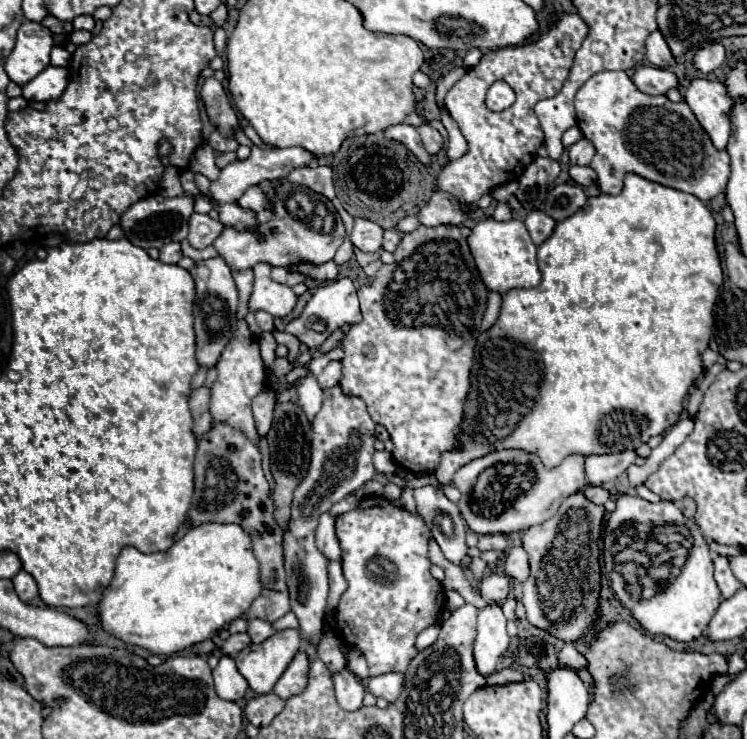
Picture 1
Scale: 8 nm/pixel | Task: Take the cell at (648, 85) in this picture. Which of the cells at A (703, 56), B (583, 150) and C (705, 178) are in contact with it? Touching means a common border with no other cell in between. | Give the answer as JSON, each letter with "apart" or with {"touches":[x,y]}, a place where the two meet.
{"A":"apart","B":"apart","C":{"touches":[642,91]}}

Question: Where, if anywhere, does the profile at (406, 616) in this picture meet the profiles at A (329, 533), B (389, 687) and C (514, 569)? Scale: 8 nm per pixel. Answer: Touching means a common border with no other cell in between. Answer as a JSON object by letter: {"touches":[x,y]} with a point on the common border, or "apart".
{"A":{"touches":[338,539]},"B":{"touches":[386,673]},"C":"apart"}

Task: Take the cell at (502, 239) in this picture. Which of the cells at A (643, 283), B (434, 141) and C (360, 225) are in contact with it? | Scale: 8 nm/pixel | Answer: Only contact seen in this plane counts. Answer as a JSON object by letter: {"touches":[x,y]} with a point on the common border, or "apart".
{"A":{"touches":[529,287]},"B":"apart","C":"apart"}

